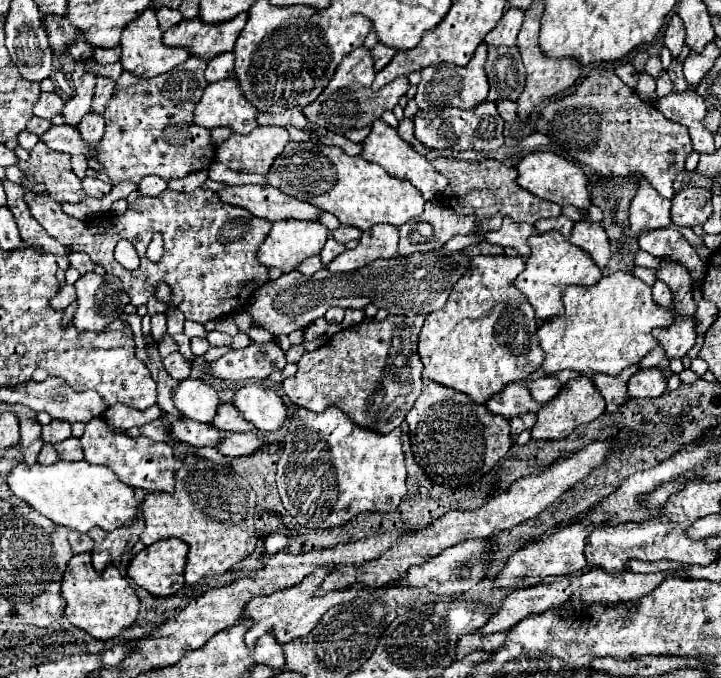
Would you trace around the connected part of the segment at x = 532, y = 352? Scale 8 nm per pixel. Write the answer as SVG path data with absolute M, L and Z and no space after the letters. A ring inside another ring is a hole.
M476 256L468 272L454 284L446 304L426 316L420 338L418 354L424 364L424 378L450 386L468 394L474 402L484 404L492 394L500 392L514 380L528 378L542 364L544 352L536 340L536 314L526 296L514 286L516 276L524 270L522 256Z

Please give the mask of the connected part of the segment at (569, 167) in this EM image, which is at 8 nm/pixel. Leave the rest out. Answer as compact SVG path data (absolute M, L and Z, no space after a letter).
M528 152L516 166L518 170L518 178L516 178L516 184L520 184L520 188L544 198L544 200L550 200L550 202L556 202L560 206L566 206L566 204L572 204L580 210L586 210L590 206L590 194L588 194L588 180L584 176L584 172L570 160L554 154L554 152Z

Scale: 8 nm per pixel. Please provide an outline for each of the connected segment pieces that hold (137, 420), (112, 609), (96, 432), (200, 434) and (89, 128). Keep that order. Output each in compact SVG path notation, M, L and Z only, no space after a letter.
M118 403L116 406L109 407L102 414L102 418L120 430L128 430L132 426L144 426L148 422L164 418L164 410L158 404L154 404L146 410L136 410L136 408L128 408L128 406Z
M90 552L74 556L68 562L68 570L64 572L64 578L62 578L62 596L66 600L68 620L76 628L82 628L92 638L98 638L98 640L116 638L126 626L134 624L138 610L140 610L140 598L136 596L128 578L124 578L114 568L108 576L106 576L106 570L96 572L92 568Z
M92 418L86 424L86 430L80 438L80 444L84 448L84 460L90 464L102 464L116 472L116 476L132 486L142 488L150 492L172 492L174 490L174 450L168 444L152 442L146 436L130 438L126 434L112 432L102 418Z
M180 416L170 422L170 436L192 446L216 446L216 442L222 438L222 432L210 424L200 424Z
M88 112L88 116L84 116L84 120L80 120L80 134L84 136L84 140L88 142L98 142L100 136L104 134L104 118L96 112Z

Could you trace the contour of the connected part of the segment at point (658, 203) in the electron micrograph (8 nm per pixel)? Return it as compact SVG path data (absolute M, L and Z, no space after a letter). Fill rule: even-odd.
M642 176L638 184L638 192L630 204L630 228L636 236L642 230L650 228L666 228L672 224L670 220L670 200L662 198L652 184Z

